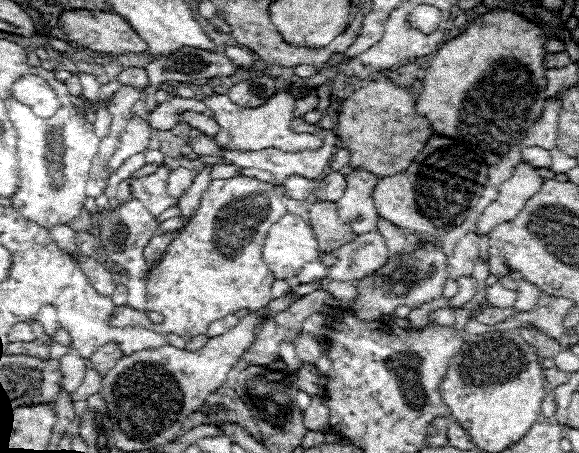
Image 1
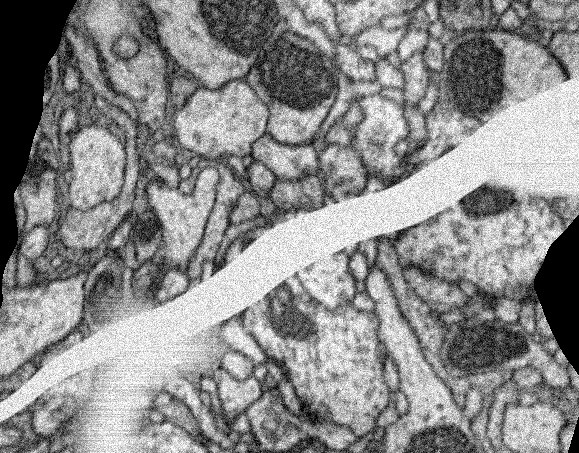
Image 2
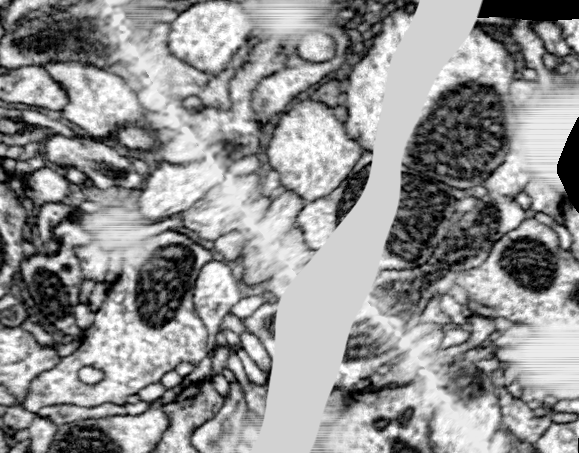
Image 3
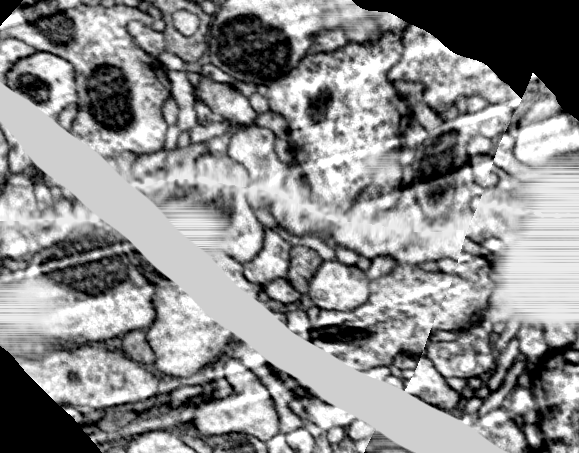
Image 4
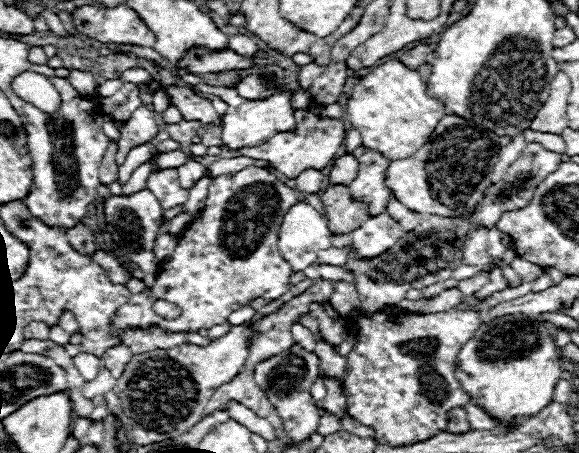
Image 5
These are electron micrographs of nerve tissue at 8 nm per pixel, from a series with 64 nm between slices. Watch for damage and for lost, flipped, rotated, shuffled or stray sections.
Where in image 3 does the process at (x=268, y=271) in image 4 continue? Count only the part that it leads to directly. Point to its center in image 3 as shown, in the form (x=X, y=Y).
(x=284, y=211)

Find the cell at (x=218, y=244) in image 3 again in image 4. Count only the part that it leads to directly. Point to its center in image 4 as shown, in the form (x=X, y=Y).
(x=298, y=322)

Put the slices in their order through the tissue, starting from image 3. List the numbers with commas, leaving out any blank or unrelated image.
3, 5, 1, 2, 4

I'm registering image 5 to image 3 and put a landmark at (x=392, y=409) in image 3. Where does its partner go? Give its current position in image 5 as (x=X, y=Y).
(x=418, y=335)

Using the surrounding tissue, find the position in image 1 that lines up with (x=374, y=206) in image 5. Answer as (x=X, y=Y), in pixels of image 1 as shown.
(x=363, y=219)

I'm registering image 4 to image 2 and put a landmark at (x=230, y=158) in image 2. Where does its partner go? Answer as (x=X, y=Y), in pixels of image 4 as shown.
(x=224, y=339)

